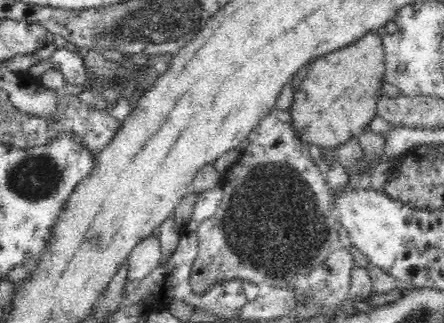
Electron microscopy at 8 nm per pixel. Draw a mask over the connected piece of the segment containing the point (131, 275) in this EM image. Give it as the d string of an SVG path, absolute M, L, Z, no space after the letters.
M156 235L144 238L128 258L127 279L139 281L155 272L163 264L161 243Z

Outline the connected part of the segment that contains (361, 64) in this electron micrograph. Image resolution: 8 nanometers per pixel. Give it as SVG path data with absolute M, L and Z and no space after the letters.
M381 32L366 33L348 46L315 58L293 76L290 83L295 93L290 108L290 121L296 135L308 143L308 146L332 150L350 139L356 139L364 132L368 122L377 116L377 102L383 96L381 88L385 75L384 37Z

